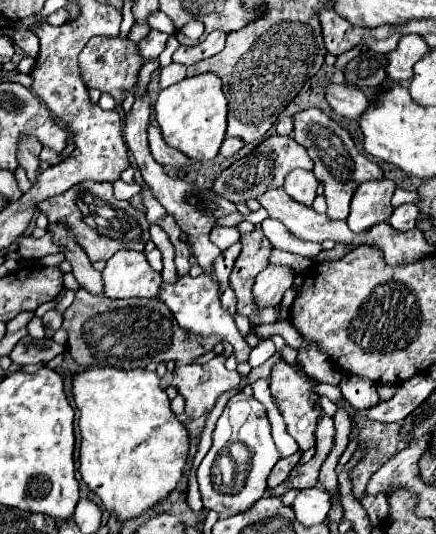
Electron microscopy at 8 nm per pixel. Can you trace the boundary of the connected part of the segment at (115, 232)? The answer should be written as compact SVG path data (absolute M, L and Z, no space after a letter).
M84 181L80 185L74 185L70 191L62 193L60 197L52 197L50 201L40 201L38 211L44 213L50 223L64 221L64 225L72 229L72 235L76 237L78 245L86 251L92 263L108 261L120 249L142 251L150 239L148 233L150 223L146 221L146 215L132 209L128 201L116 201L112 195L112 183Z

